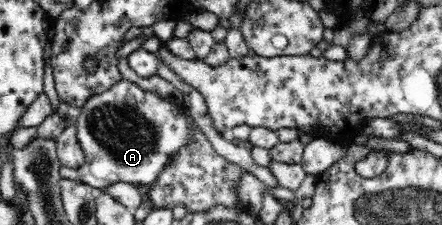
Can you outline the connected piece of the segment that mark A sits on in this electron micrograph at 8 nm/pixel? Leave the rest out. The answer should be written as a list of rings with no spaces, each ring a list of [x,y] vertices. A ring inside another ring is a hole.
[[[126,79],[118,81],[102,94],[94,95],[81,108],[76,119],[78,125],[77,137],[84,151],[85,161],[78,169],[64,170],[62,178],[76,180],[95,188],[106,188],[118,182],[135,186],[154,183],[162,169],[172,163],[172,157],[181,148],[193,143],[193,119],[187,115],[184,100],[165,99],[154,91],[144,91],[136,83]]]

